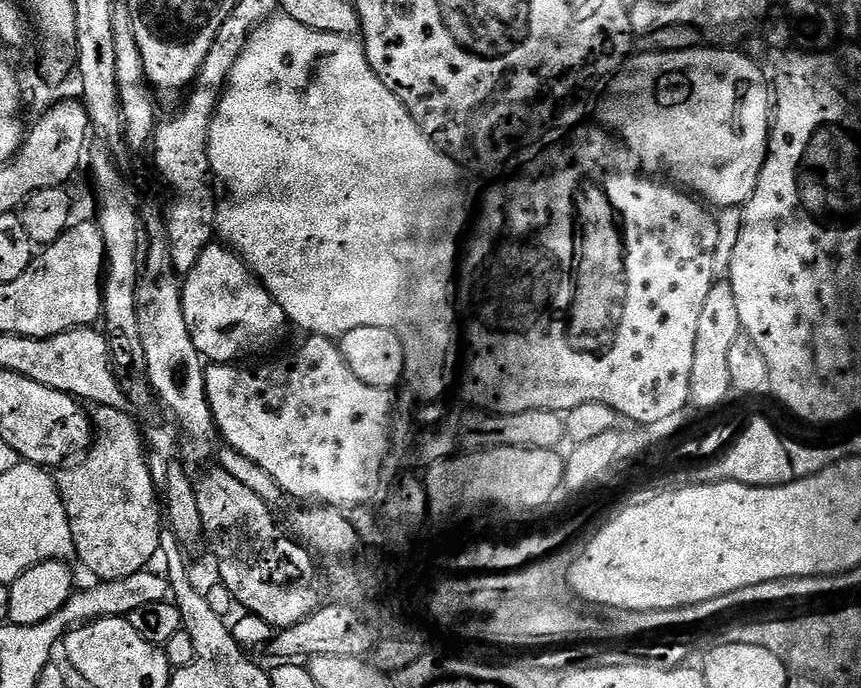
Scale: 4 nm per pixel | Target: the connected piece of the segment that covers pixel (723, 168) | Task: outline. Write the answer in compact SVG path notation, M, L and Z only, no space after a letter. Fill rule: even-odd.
M720 46L707 47L688 48L685 52L648 52L645 56L633 55L627 61L623 71L611 81L611 84L613 83L612 89L609 90L608 97L604 100L604 120L609 124L607 127L622 141L623 147L630 153L631 159L645 173L651 174L656 178L663 178L665 181L695 194L705 205L711 206L713 209L740 208L747 204L754 194L754 186L758 186L758 174L762 170L764 159L768 156L770 88L769 85L768 88L764 85L764 80L760 77L760 72L756 69L754 61L747 60L746 57L738 52L732 52L736 50L725 50Z

